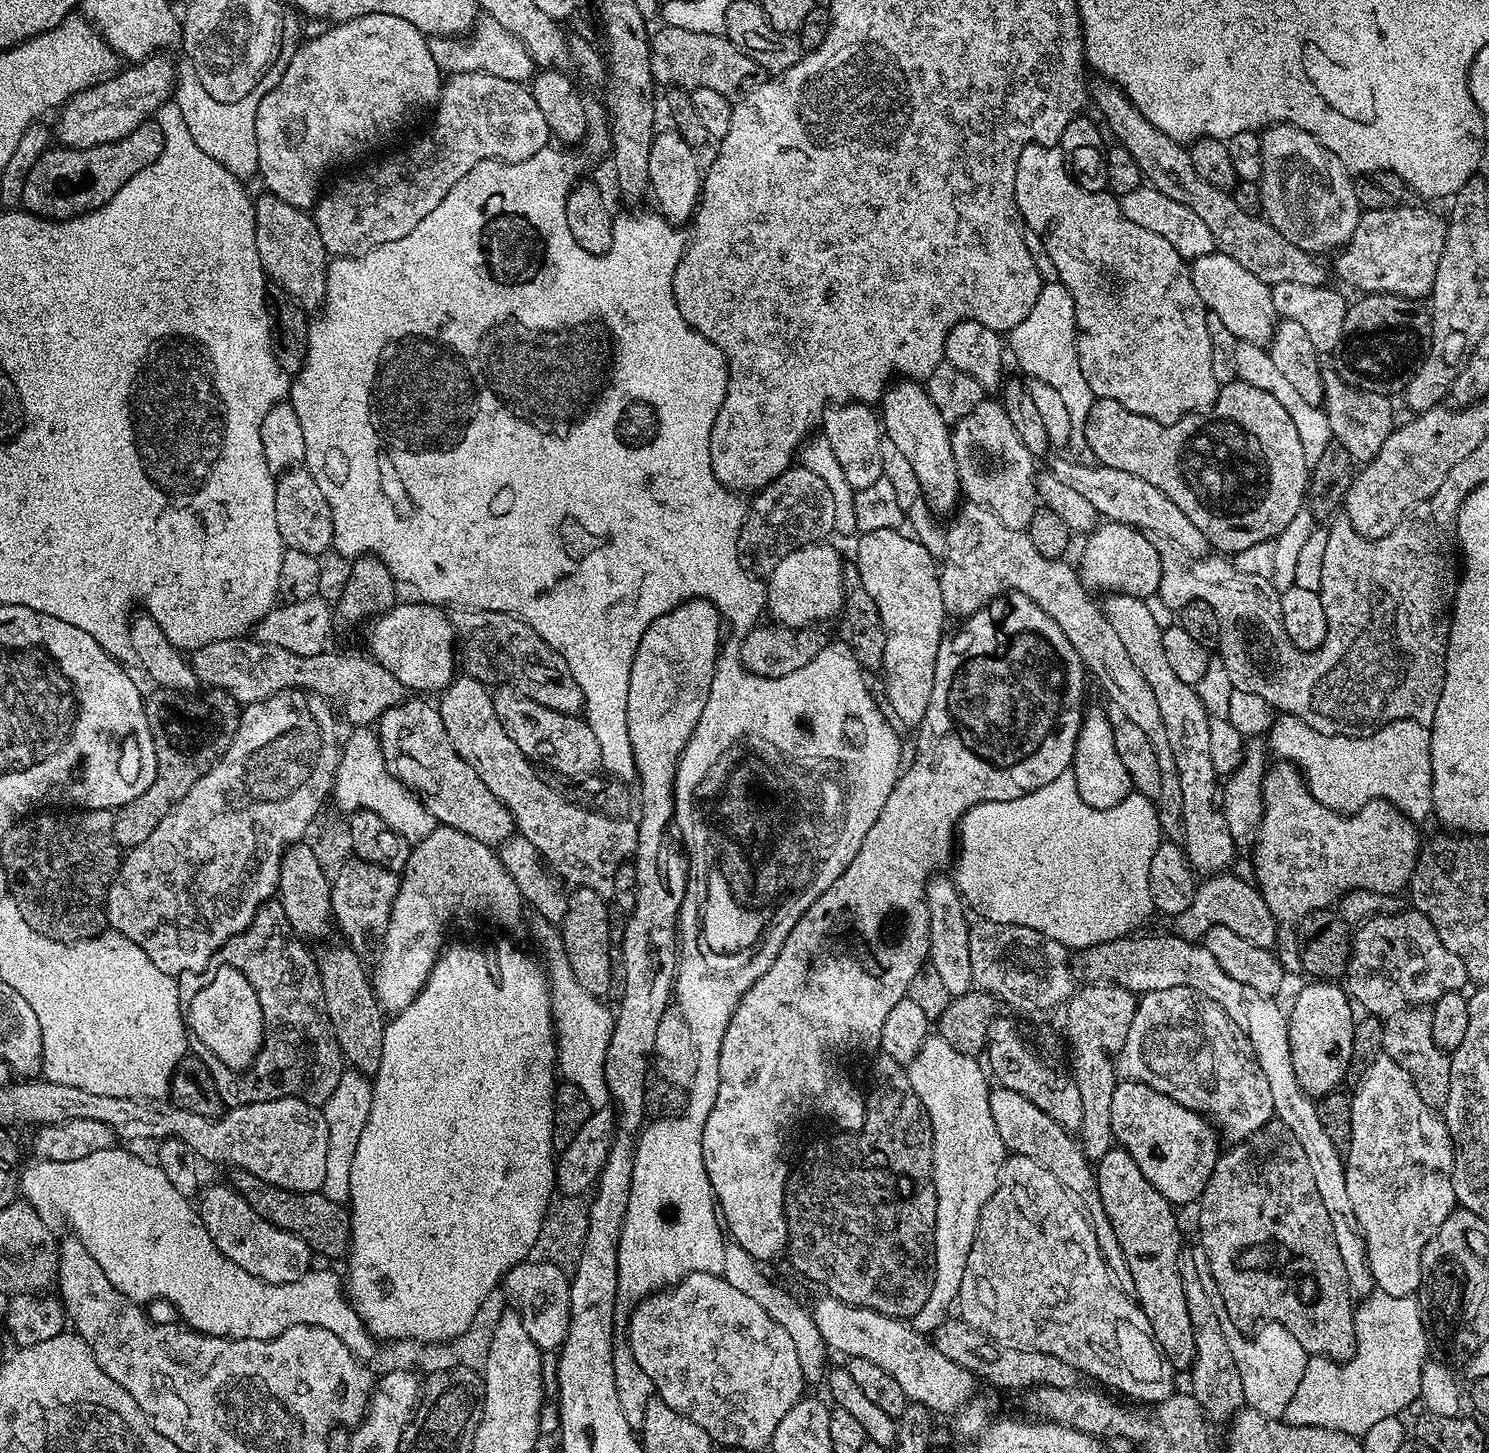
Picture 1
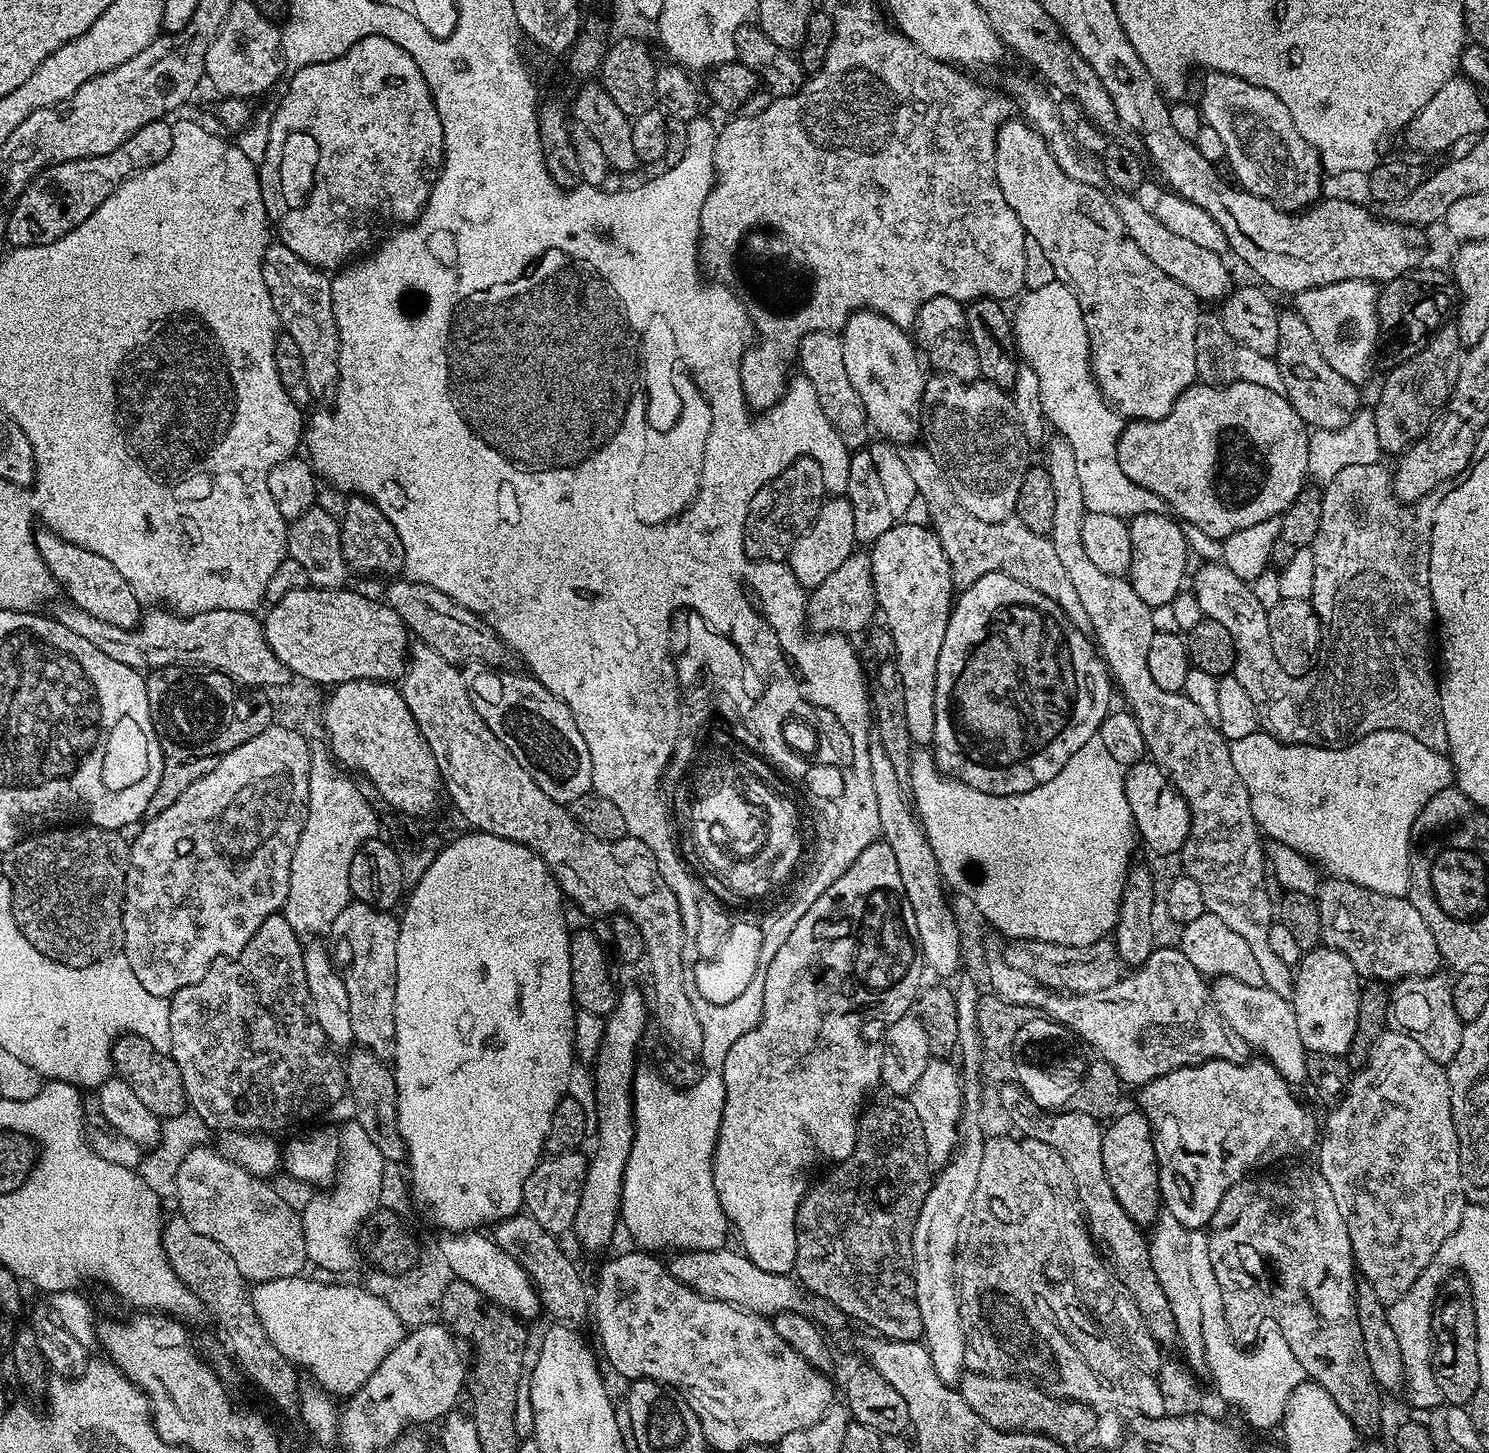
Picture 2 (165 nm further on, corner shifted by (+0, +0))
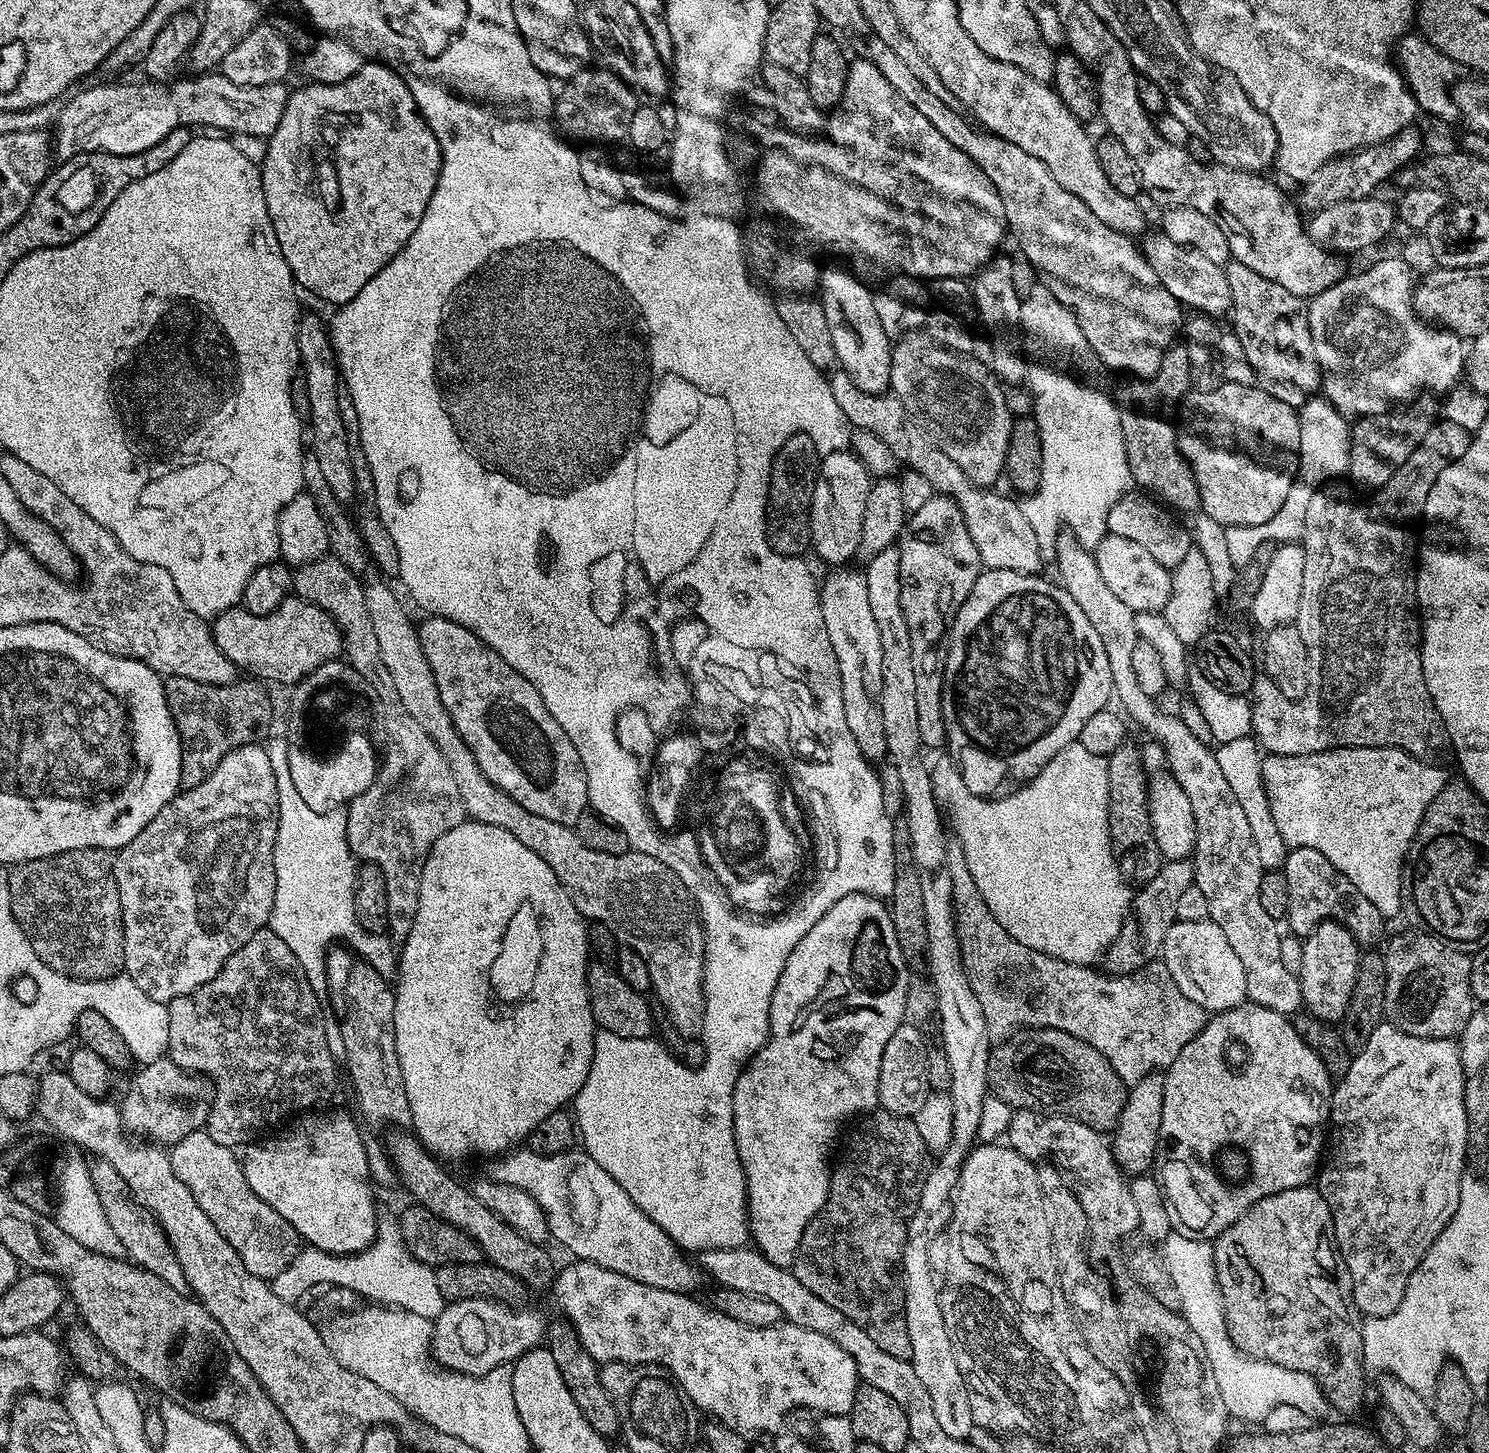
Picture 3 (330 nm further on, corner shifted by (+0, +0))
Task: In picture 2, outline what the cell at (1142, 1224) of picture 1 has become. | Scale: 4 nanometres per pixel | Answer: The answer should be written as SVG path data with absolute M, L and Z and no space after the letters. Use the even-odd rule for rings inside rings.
M1123 1112L1111 1121L1112 1125L1104 1128L1102 1166L1106 1166L1106 1178L1110 1178L1114 1198L1118 1198L1122 1210L1126 1210L1136 1224L1151 1226L1162 1212L1160 1168L1156 1164L1152 1127L1148 1125L1143 1112Z

